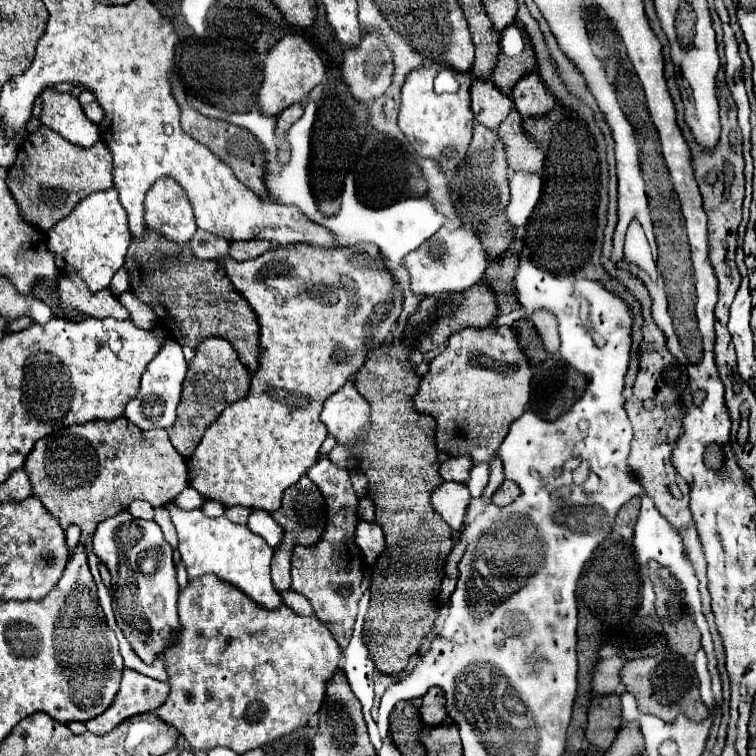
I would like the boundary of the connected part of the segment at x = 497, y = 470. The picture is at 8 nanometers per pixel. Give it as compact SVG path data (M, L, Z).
M494 458L494 460L490 462L490 466L492 466L492 470L490 470L490 482L488 482L486 490L484 490L484 498L490 498L490 496L496 492L496 488L502 484L502 480L504 480L502 462L500 462L498 458Z

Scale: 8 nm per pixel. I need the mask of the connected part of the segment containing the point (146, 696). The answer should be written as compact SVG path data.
M124 668L122 684L120 684L120 690L118 690L112 706L104 714L88 720L86 728L92 734L106 734L130 716L154 712L160 704L164 704L166 696L168 696L166 682L148 678L130 668Z

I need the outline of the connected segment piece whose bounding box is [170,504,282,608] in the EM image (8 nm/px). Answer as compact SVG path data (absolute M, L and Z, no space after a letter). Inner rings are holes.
M170 504L172 520L178 530L180 540L180 556L182 562L178 564L178 584L184 588L188 584L188 578L200 578L204 574L216 574L220 580L240 588L246 592L254 602L262 604L264 608L278 608L282 604L280 594L274 590L270 580L270 560L274 550L266 544L262 536L252 534L246 526L234 524L228 518L206 518L202 510L178 510ZM186 566L186 568L184 568ZM188 572L188 574L186 574Z

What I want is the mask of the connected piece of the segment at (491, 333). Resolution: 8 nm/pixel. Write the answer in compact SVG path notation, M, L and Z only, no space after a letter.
M508 326L460 330L428 366L412 402L416 412L436 420L436 450L448 456L468 456L474 466L492 460L510 424L524 414L530 400L532 370L514 332Z

